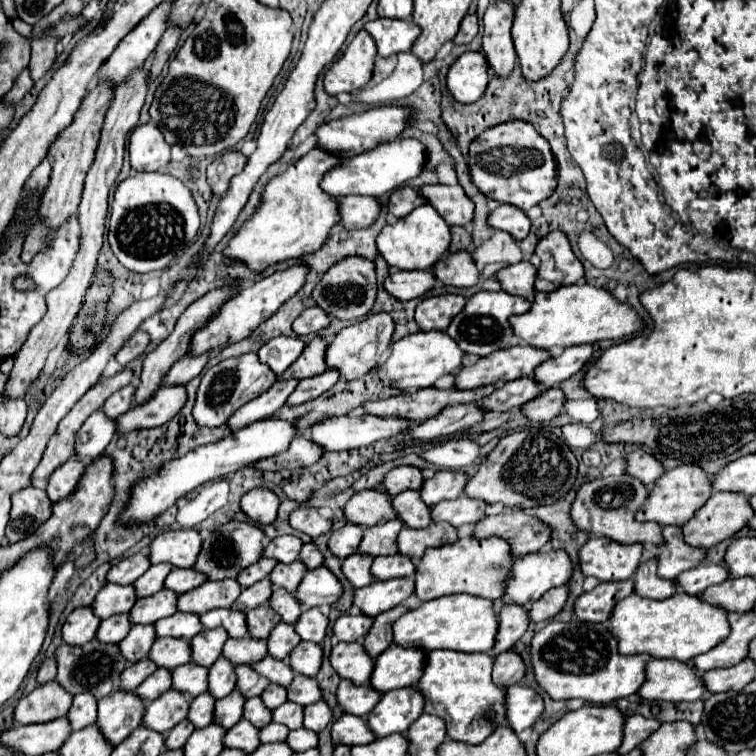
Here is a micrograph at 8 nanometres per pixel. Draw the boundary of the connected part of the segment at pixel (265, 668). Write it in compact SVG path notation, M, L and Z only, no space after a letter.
M264 657L262 661L258 661L254 665L256 673L260 673L262 677L266 677L270 683L276 683L276 685L290 685L290 681L294 679L294 671L288 669L288 663L286 661L280 661L280 659L274 659L274 657Z

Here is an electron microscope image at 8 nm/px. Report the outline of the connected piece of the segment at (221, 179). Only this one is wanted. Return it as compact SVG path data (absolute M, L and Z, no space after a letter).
M228 151L214 159L212 165L208 167L208 185L212 187L212 191L216 195L224 195L230 179L244 169L246 161L248 159L240 151Z

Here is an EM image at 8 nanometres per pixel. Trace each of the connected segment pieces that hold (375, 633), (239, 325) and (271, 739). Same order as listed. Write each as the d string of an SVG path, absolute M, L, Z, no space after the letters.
M394 607L394 609L388 609L384 613L380 613L374 623L372 623L372 629L368 631L368 635L364 637L364 649L368 649L368 655L372 659L376 659L384 649L390 647L392 643L392 623L408 609L404 607Z
M296 263L296 265L288 267L288 269L272 273L270 277L264 277L262 281L254 283L252 287L242 289L236 297L232 297L228 303L222 305L220 313L216 317L212 317L206 327L202 327L202 329L198 329L194 333L194 337L192 337L192 351L196 355L200 355L204 351L222 349L228 343L236 343L236 341L248 337L252 329L256 329L262 321L266 321L270 315L274 315L280 309L280 305L284 305L284 301L288 301L288 297L294 297L302 289L302 285L306 283L308 271L310 271L308 265Z
M270 723L264 729L260 729L260 741L262 743L282 743L288 737L288 731L284 725L278 723Z

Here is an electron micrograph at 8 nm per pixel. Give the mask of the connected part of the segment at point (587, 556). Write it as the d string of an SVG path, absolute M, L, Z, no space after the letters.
M594 537L578 549L580 571L586 577L600 581L624 581L630 579L640 563L642 545L620 545L606 537Z

